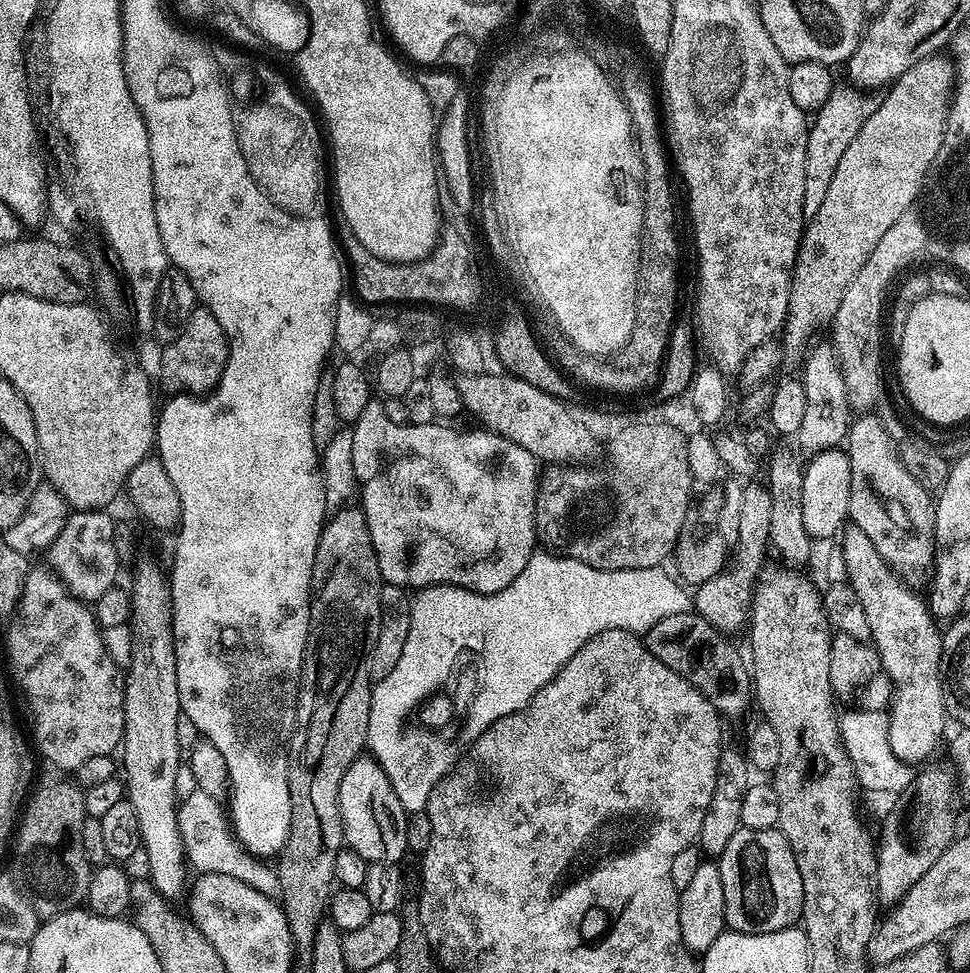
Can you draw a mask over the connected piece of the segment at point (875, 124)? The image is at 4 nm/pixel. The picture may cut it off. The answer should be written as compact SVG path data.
M936 55L922 58L892 81L874 114L862 122L862 130L858 130L854 142L842 154L818 214L804 225L796 265L792 268L788 319L782 329L785 349L803 349L823 324L831 325L846 286L850 286L854 274L870 258L881 232L915 195L920 176L940 144L950 83L948 64Z

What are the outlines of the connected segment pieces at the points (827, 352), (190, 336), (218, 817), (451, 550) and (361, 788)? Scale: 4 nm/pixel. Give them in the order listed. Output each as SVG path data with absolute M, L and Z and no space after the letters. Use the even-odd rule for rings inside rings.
M828 342L815 344L813 343L807 349L808 357L804 360L802 379L806 390L806 414L802 417L802 426L794 437L795 443L800 443L801 450L808 452L807 454L840 448L847 441L850 423L846 382L842 378L840 359L836 357L836 349Z
M197 306L190 314L182 334L178 334L178 338L167 341L163 348L164 353L160 356L160 376L164 379L165 386L172 391L169 393L204 394L215 389L216 385L220 383L220 375L228 361L228 335L222 330L218 318L214 318L214 314L208 308Z
M198 787L179 801L176 817L178 818L178 830L182 834L184 859L197 873L230 875L231 878L236 878L239 882L244 882L254 890L260 891L266 898L279 901L282 894L282 882L278 882L275 867L267 868L264 865L267 863L250 856L240 847L230 829L225 805L223 808L220 803L217 797L206 794Z
M372 399L362 410L362 414L354 422L354 470L356 482L359 485L358 496L362 501L364 517L370 526L370 538L374 542L376 557L380 563L380 575L389 584L397 584L405 590L433 588L435 584L456 584L471 592L482 591L489 596L498 591L496 584L488 584L491 580L507 582L518 578L522 570L526 570L526 562L530 562L532 553L538 548L538 533L536 530L536 490L538 487L538 461L532 457L530 450L522 450L514 442L495 432L464 432L459 436L452 428L443 428L443 423L430 424L395 424L386 418L386 410L379 399Z
M358 759L350 770L346 770L346 774L342 774L338 802L347 847L358 850L358 854L362 854L369 864L400 864L403 861L408 852L406 826L409 813L404 811L402 802L398 802L394 786L375 759Z

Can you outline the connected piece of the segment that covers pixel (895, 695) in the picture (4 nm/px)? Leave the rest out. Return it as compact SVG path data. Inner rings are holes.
M855 526L845 527L839 540L838 556L846 583L852 587L854 594L858 594L862 610L866 610L871 643L880 655L883 675L888 675L892 683L890 703L886 708L890 750L909 766L923 765L929 759L927 756L939 746L946 721L940 666L940 655L944 649L941 629L936 629L937 621L929 612L927 603L912 593L915 591L896 575L862 530Z

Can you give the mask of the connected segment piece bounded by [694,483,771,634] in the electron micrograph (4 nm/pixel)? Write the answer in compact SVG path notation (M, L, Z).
M761 483L741 487L738 506L738 542L731 549L726 570L714 574L710 582L702 582L694 592L694 611L709 627L720 634L732 634L749 623L752 596L756 593L758 577L765 571L764 555L770 552L770 494Z

